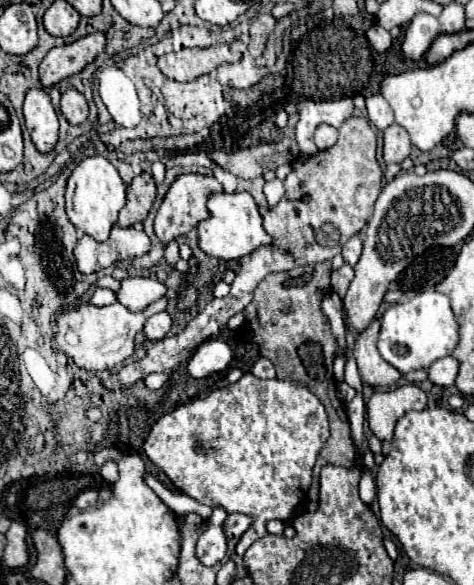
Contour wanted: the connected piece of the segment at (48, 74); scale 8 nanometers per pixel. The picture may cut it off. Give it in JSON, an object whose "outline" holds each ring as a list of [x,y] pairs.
{"outline":[[[101,31],[89,33],[73,43],[53,47],[39,65],[41,85],[51,87],[61,79],[79,73],[105,49],[105,35]]]}

